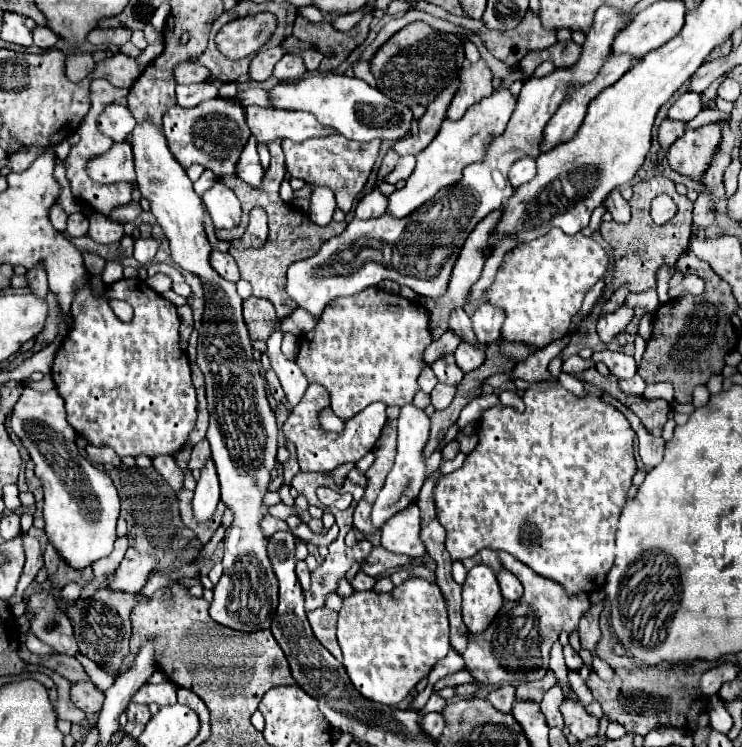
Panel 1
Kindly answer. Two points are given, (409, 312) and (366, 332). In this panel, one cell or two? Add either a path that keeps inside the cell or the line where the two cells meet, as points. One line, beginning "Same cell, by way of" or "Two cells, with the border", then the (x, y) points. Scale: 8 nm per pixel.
Same cell, by way of (386, 328)

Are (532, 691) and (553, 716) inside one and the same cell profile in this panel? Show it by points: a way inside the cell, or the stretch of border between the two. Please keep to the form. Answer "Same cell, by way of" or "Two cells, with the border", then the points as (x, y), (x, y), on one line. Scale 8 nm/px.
Two cells, with the border (539, 702), (542, 702), (545, 692), (549, 691), (557, 683)

